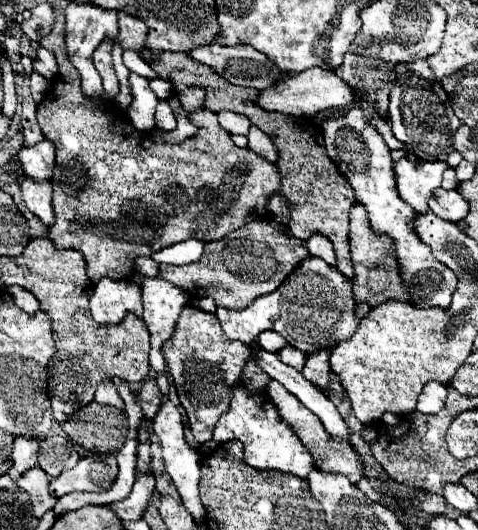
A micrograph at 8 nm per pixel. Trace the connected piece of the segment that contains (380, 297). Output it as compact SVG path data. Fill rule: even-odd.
M356 204L352 206L348 242L354 266L352 290L356 304L368 304L370 308L376 308L388 300L400 300L400 302L408 300L408 292L404 292L404 284L400 282L400 274L396 270L396 256L392 254L392 242L388 242L386 238L376 238L376 234L368 230L368 218L364 218L364 208Z

